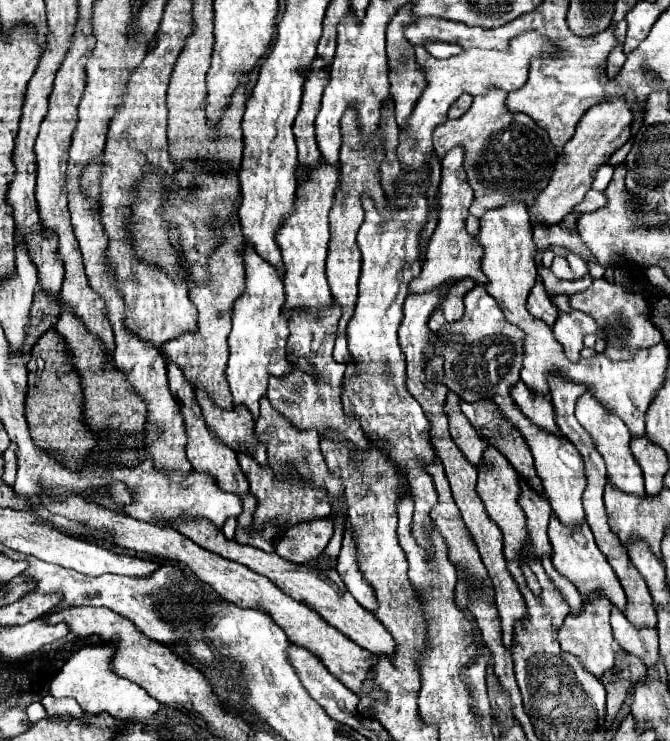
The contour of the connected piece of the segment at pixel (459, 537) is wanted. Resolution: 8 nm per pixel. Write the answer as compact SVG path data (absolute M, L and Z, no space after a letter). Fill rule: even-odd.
M435 458L435 464L427 468L427 472L433 476L437 494L439 494L439 504L433 508L433 522L441 536L445 538L445 544L449 548L449 560L461 568L465 568L471 576L477 576L477 580L487 580L487 570L481 562L481 556L477 552L477 546L473 544L465 522L461 520L459 508L455 506L455 500L451 496L451 488L445 476L445 470L441 468L441 462Z

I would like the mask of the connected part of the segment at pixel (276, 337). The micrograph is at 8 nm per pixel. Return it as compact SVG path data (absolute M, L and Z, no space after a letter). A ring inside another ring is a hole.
M245 246L243 260L247 288L233 306L233 330L229 334L231 356L225 376L233 394L233 406L245 406L253 420L257 420L259 400L267 394L269 378L291 374L293 364L285 360L289 328L285 320L281 320L281 304L285 302L283 282L277 280L277 272L273 272L273 268L269 268L269 264L265 264L265 260L253 252L253 248Z

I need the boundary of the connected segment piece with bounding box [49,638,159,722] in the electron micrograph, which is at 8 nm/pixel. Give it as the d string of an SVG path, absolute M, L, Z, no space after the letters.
M61 638L51 644L51 650L67 650L67 660L63 666L57 670L57 674L51 680L49 694L57 698L71 696L75 698L81 708L89 714L103 714L107 712L109 716L123 720L123 722L143 722L151 718L159 710L159 702L151 698L141 686L119 678L115 672L109 668L109 660L113 656L113 650L109 646L73 646L67 638Z

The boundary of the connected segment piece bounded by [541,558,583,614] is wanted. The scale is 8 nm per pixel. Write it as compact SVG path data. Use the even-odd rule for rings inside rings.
M543 558L543 560L541 560L541 564L543 564L543 568L545 568L547 576L553 580L555 588L561 592L563 600L569 604L569 608L571 608L571 614L577 614L577 612L581 612L583 600L581 600L581 594L577 592L577 588L573 588L573 584L569 584L569 580L563 580L563 576L555 572L555 568L553 568L553 564L551 564L551 558Z

